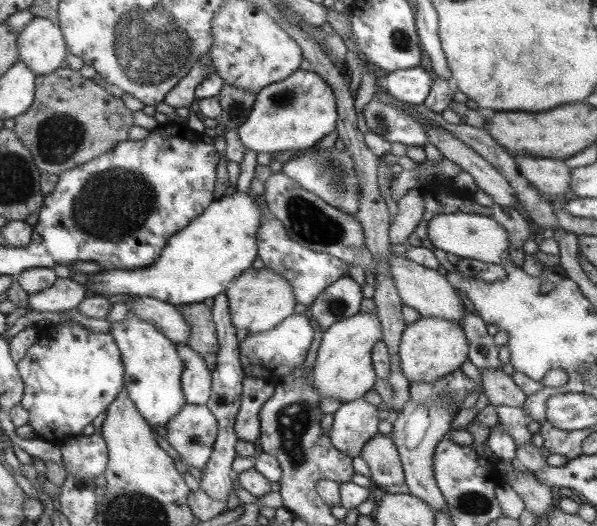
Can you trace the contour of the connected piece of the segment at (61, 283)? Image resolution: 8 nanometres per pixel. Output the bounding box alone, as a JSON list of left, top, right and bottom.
[27,277,88,312]

